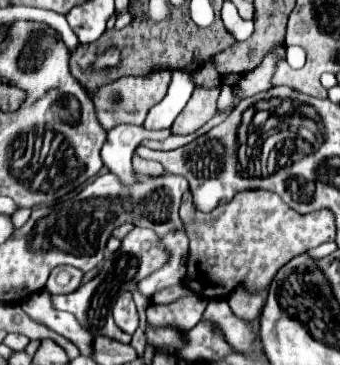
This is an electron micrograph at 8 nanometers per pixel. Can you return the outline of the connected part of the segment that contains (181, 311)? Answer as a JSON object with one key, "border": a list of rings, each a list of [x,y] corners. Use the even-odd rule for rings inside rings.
{"border":[[[184,295],[168,305],[150,305],[146,309],[148,325],[154,325],[156,329],[172,327],[172,329],[180,329],[180,333],[186,333],[202,319],[206,303],[208,301],[202,297]]]}

